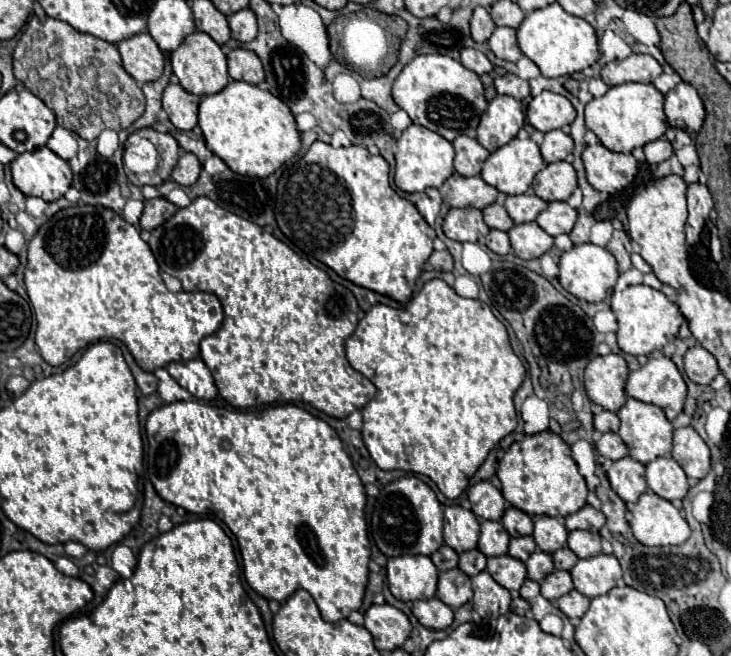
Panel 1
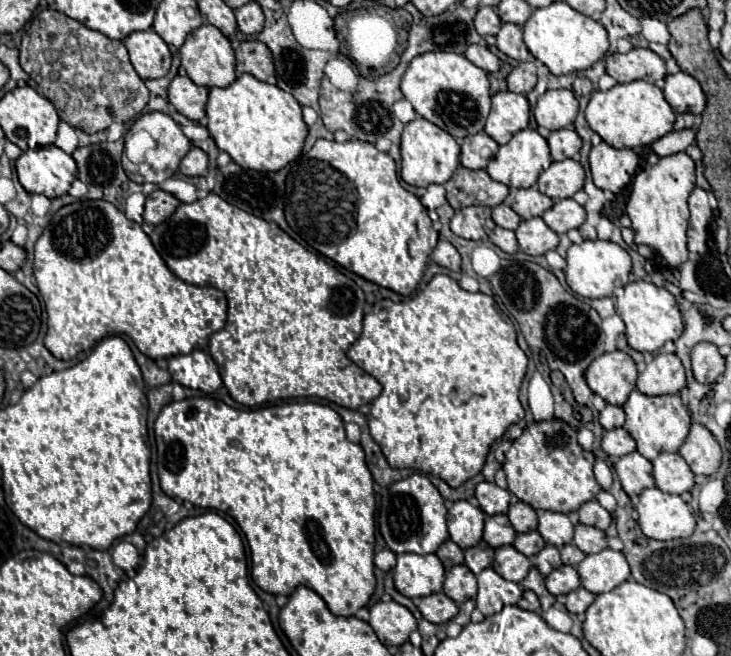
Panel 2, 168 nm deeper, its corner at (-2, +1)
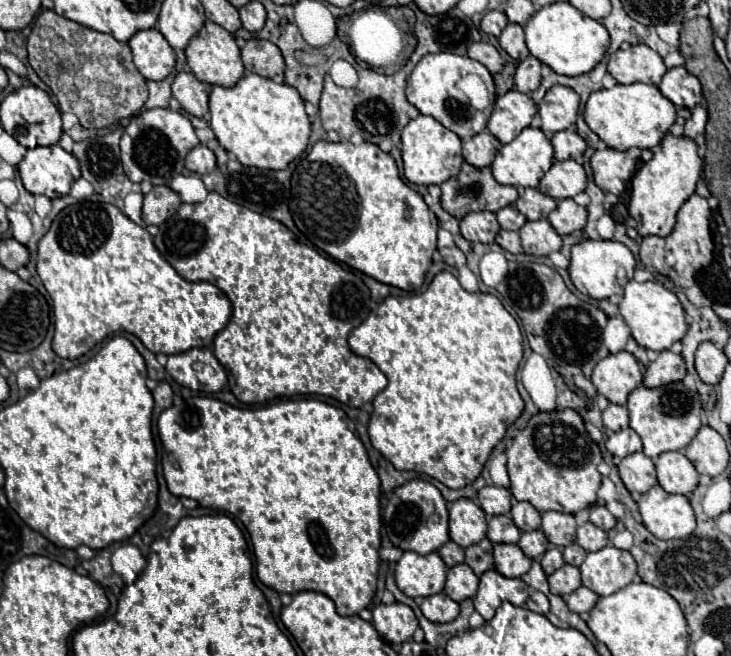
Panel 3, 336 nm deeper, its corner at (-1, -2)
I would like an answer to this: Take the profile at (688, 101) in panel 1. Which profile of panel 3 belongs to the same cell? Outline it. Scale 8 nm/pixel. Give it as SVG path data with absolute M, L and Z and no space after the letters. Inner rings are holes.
M673 67L663 75L663 81L659 85L661 93L677 107L695 109L703 103L701 83L695 75L691 75L685 67Z

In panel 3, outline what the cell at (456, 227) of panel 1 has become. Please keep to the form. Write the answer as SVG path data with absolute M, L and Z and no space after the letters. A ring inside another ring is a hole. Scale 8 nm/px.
M491 211L467 213L459 221L459 227L461 227L461 235L471 243L493 243L495 235L501 229L495 219L495 213Z

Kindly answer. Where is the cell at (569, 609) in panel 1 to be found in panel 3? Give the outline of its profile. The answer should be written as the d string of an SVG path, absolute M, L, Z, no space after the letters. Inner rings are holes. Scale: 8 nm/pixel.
M579 587L571 595L567 595L565 601L567 601L567 607L573 613L579 613L581 615L581 613L587 613L587 611L593 609L593 605L597 601L597 595L591 589L587 589L587 587Z

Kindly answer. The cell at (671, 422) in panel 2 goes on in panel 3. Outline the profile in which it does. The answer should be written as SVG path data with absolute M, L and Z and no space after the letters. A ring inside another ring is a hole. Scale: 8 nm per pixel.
M679 383L661 389L647 389L639 385L627 401L629 425L643 441L643 453L657 459L665 451L681 451L697 435L701 427L701 401L697 395L689 395Z

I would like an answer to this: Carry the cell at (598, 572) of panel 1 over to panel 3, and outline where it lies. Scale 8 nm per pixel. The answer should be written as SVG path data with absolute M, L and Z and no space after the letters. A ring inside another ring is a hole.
M607 545L605 549L587 553L579 571L587 589L597 595L613 595L635 579L637 565L629 551Z

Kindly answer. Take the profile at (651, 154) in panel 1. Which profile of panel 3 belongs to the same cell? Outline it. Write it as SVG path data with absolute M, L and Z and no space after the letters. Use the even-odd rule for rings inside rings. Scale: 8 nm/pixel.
M697 105L695 109L693 109L693 115L689 117L689 121L685 123L685 131L683 131L683 137L697 137L697 135L701 135L703 131L705 131L705 123L707 123L707 109L705 107L701 107L701 105Z

